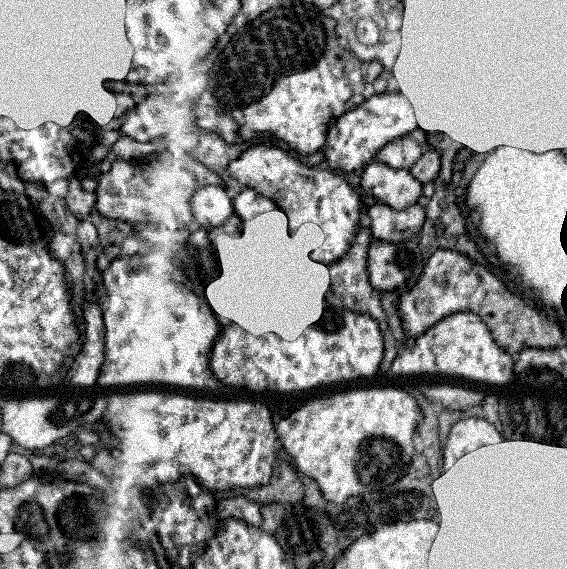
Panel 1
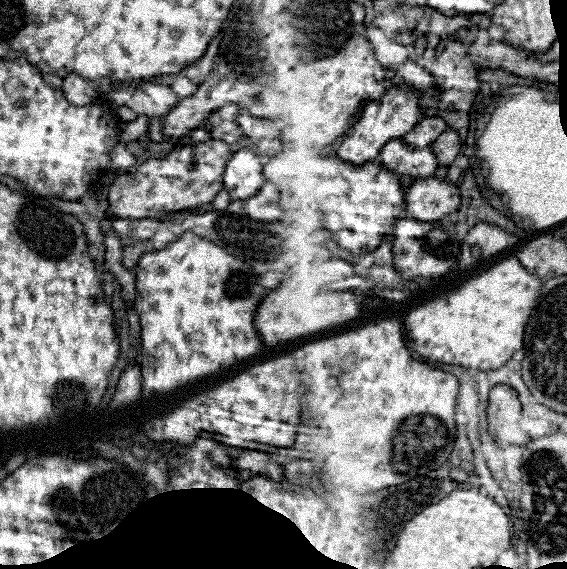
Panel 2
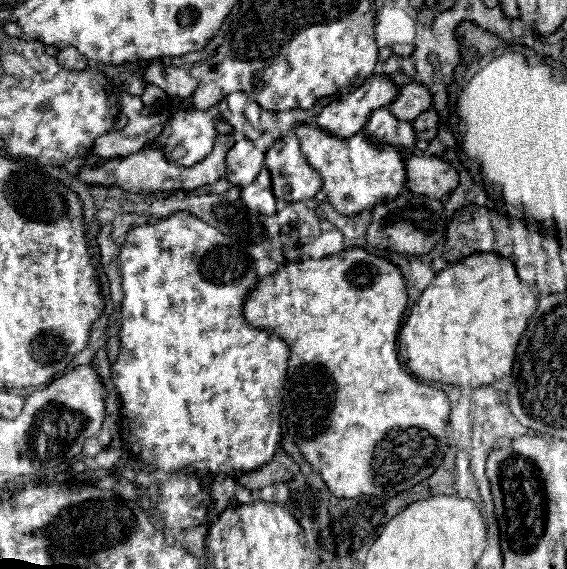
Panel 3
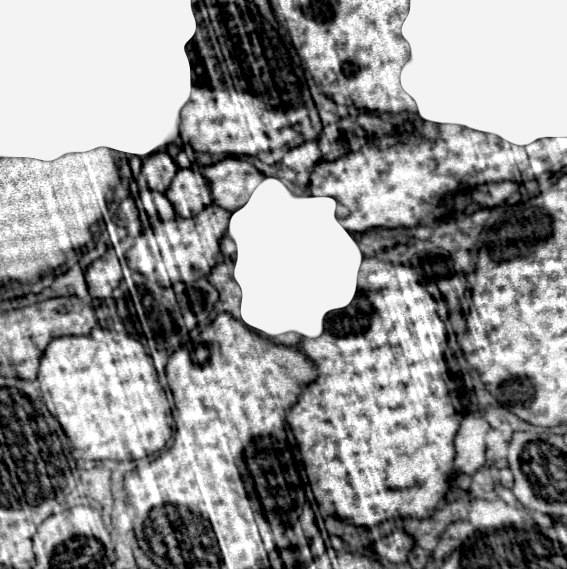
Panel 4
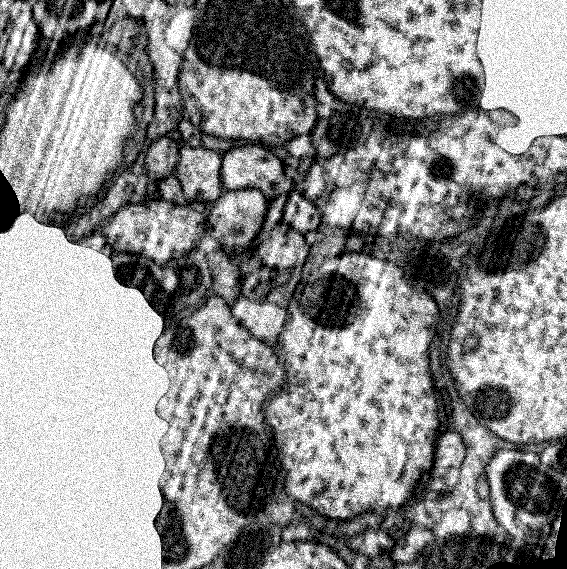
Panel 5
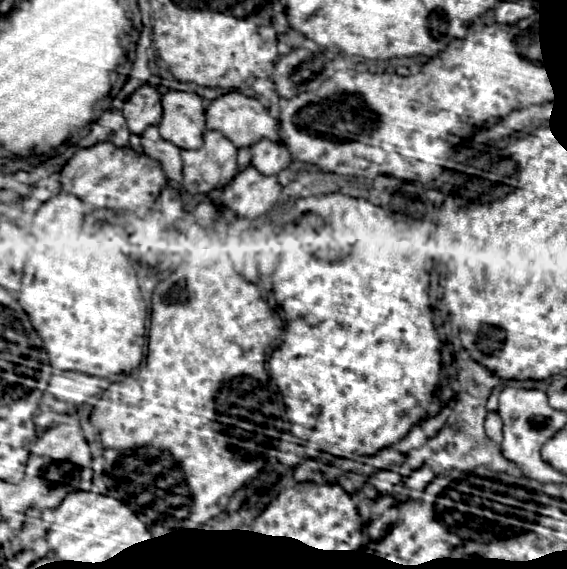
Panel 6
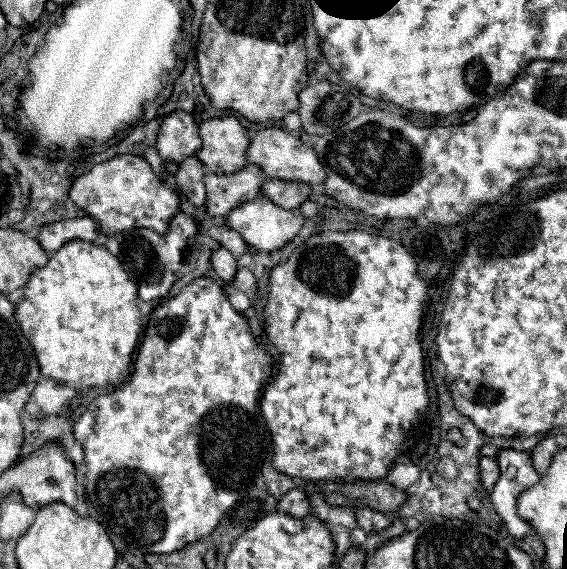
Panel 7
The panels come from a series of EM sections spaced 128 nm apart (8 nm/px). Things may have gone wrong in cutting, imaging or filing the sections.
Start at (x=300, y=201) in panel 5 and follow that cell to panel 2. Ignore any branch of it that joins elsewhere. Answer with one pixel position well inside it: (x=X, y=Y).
(x=242, y=174)

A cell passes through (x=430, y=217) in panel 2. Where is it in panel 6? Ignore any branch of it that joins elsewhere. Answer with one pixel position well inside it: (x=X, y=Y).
(x=61, y=222)

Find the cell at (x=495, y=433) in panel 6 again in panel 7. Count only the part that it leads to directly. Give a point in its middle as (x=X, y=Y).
(x=491, y=472)

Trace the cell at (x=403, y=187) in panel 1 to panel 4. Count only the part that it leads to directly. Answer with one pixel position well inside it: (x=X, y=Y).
(x=190, y=194)

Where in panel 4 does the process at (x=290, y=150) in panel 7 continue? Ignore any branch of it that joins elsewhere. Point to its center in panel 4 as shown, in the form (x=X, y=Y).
(x=236, y=184)

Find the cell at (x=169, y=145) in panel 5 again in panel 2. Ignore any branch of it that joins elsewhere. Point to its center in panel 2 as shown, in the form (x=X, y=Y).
(x=426, y=131)

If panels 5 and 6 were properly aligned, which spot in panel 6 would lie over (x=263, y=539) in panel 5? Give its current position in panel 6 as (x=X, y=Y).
(x=268, y=482)

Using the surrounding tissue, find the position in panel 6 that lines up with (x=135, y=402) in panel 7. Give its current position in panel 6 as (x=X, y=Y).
(x=147, y=386)

